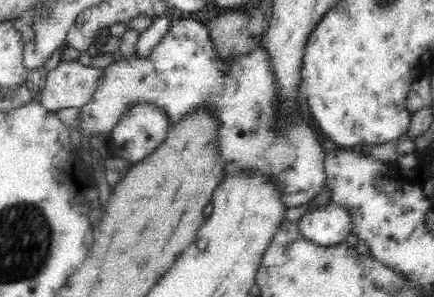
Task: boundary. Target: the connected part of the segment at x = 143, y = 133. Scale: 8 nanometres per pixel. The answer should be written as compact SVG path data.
M138 101L138 103L132 103L132 105L128 105L126 108L127 111L110 133L108 145L113 156L137 164L145 157L148 157L148 155L164 141L170 123L168 122L168 118L166 118L166 112L160 109L159 105L154 105L153 103L140 103Z

